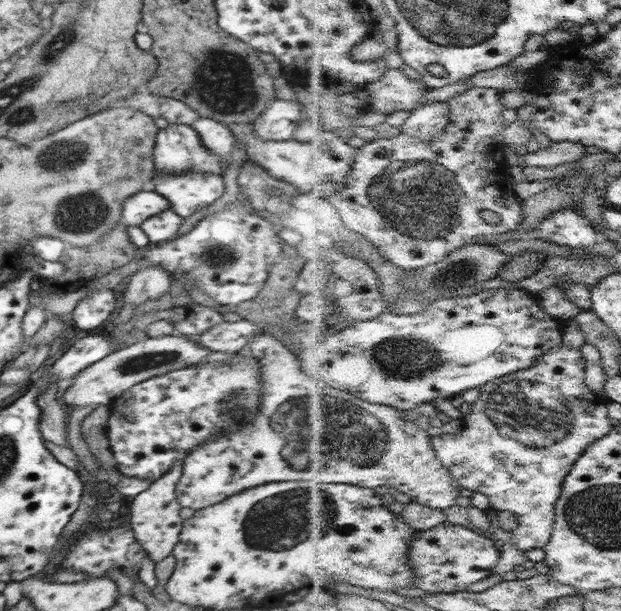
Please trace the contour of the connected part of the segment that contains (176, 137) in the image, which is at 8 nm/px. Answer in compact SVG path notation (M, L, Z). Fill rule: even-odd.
M169 123L164 130L159 130L153 148L155 172L157 174L182 174L183 172L211 172L223 174L225 164L218 153L213 153L191 127L184 124Z

